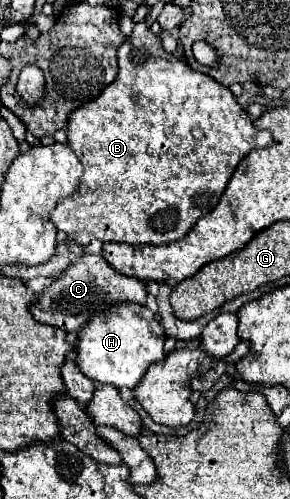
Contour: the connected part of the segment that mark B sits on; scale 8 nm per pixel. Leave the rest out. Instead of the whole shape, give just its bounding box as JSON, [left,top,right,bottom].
[50,21,272,245]

